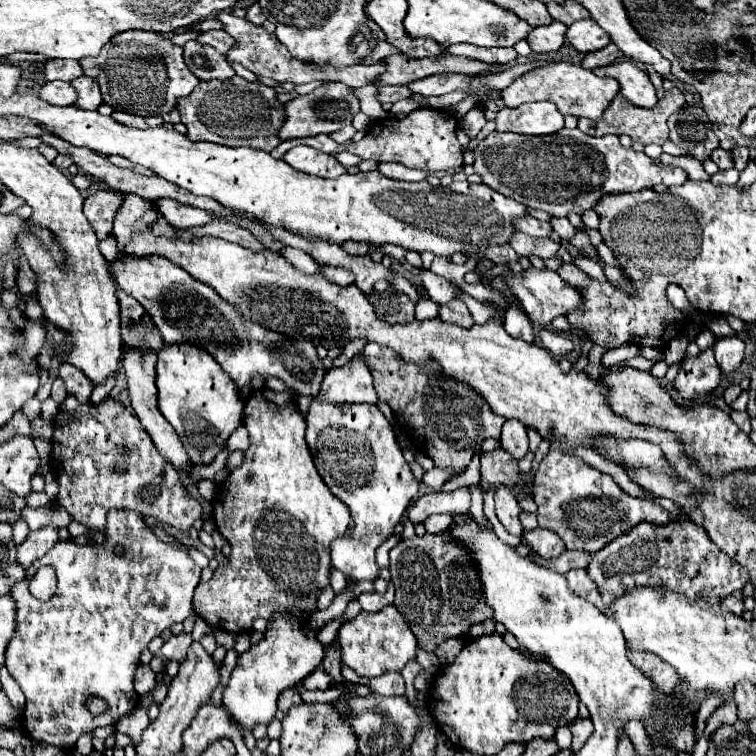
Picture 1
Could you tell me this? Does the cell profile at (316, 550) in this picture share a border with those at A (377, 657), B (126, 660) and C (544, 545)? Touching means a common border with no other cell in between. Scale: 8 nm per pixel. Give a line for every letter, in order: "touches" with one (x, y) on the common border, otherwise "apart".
A: apart
B: touches (192, 597)
C: apart

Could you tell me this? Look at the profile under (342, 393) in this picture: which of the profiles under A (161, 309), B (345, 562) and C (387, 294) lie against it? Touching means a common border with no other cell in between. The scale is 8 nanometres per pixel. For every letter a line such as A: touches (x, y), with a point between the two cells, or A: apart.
A: touches (320, 383)
B: touches (344, 403)
C: apart

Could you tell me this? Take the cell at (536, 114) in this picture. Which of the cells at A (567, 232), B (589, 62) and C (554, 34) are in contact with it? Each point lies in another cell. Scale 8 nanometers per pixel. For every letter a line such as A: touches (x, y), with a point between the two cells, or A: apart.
A: apart
B: apart
C: apart

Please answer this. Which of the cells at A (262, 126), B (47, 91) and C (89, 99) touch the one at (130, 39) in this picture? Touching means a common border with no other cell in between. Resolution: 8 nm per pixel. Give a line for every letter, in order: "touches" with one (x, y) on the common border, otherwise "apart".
A: touches (187, 95)
B: apart
C: touches (98, 85)

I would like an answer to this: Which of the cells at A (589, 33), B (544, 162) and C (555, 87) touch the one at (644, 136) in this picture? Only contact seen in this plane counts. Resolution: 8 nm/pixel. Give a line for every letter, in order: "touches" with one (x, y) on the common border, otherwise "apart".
A: apart
B: touches (605, 135)
C: touches (603, 114)

